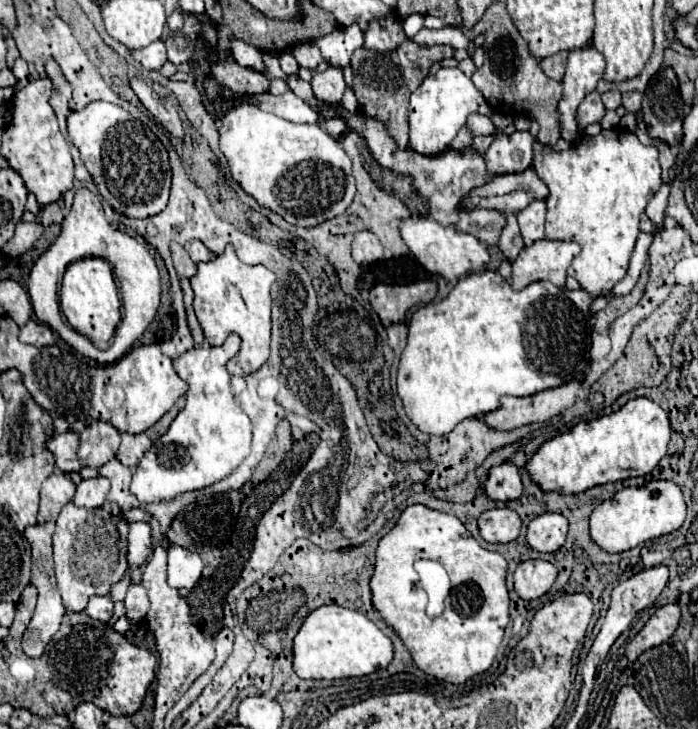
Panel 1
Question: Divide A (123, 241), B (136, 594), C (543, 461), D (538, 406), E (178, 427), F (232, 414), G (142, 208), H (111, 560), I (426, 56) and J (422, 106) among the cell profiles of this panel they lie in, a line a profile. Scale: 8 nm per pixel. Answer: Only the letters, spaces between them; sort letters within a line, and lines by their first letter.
A
B
C
D
E F
G
H
I
J

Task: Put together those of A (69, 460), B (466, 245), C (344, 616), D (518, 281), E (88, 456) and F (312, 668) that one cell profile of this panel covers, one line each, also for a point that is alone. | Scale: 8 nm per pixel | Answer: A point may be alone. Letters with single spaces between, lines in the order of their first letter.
A
B
C F
D
E

